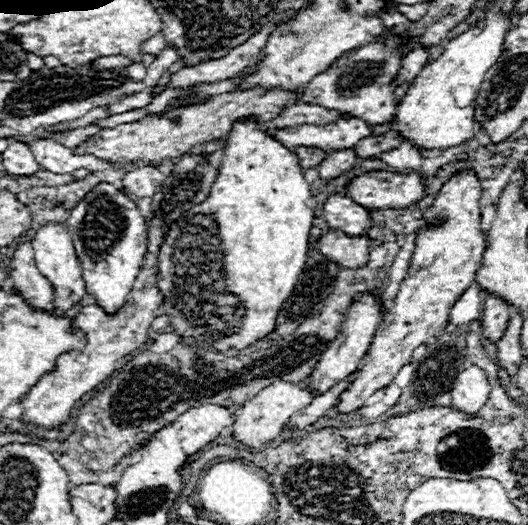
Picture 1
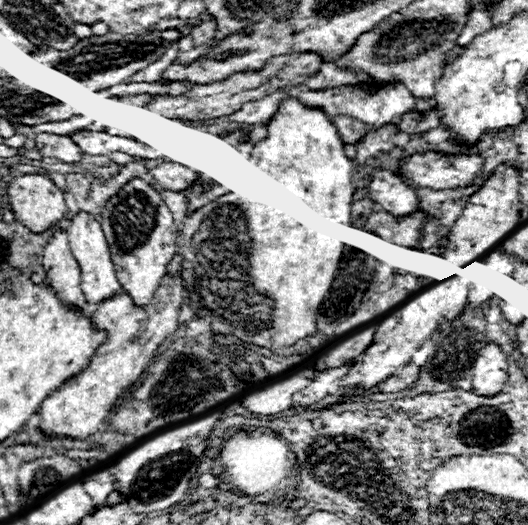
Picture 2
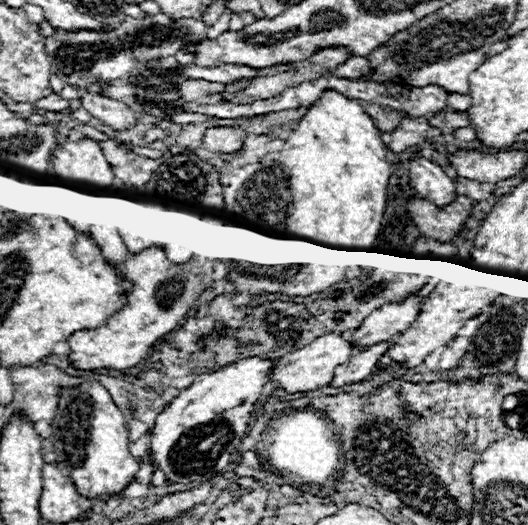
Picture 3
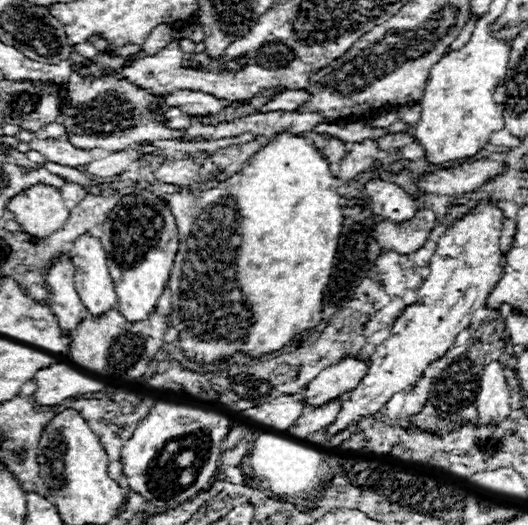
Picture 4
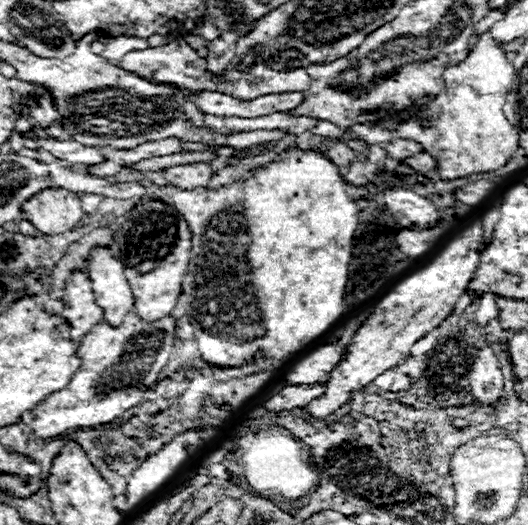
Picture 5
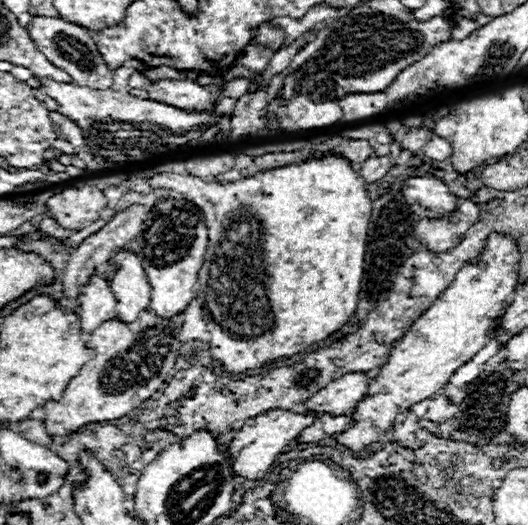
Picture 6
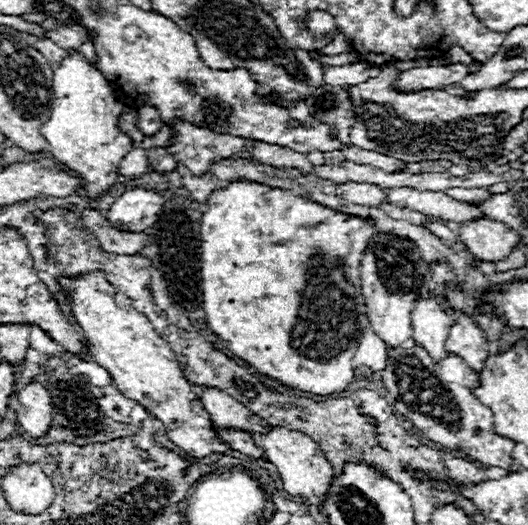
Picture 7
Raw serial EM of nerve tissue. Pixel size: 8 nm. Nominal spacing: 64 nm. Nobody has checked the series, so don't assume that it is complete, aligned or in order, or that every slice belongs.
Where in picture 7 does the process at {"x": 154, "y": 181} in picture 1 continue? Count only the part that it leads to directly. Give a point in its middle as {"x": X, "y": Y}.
{"x": 362, "y": 194}

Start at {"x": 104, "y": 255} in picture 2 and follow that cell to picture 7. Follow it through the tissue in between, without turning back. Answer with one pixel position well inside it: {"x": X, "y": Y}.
{"x": 429, "y": 325}

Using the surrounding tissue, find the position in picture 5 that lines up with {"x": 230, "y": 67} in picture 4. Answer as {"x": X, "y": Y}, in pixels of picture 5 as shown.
{"x": 234, "y": 68}

